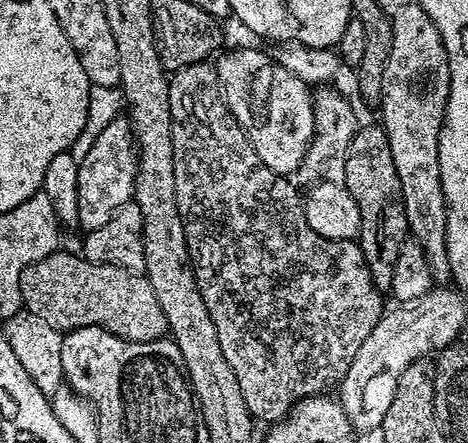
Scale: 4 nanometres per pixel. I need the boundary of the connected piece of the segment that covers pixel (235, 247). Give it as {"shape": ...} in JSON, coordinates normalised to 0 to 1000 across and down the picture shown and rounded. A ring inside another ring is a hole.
{"shape":[[[434,140],[404,144],[378,156],[361,174],[363,264],[368,266],[368,330],[372,332],[372,381],[376,384],[376,465],[385,474],[385,492],[393,501],[393,537],[402,546],[406,582],[415,598],[415,625],[423,639],[427,664],[436,673],[436,691],[444,691],[444,709],[453,709],[453,727],[462,727],[462,763],[470,763],[470,790],[479,790],[479,808],[487,808],[487,826],[504,844],[504,862],[513,862],[513,880],[524,889],[526,914],[541,926],[545,950],[592,953],[609,948],[613,926],[628,919],[639,903],[656,894],[677,894],[705,880],[735,853],[744,826],[752,826],[752,808],[761,808],[761,790],[778,774],[778,763],[795,754],[803,727],[812,727],[821,702],[818,661],[795,637],[795,619],[786,619],[786,591],[778,591],[774,560],[754,542],[703,542],[684,537],[675,519],[654,497],[650,442],[635,433],[613,400],[592,397],[547,348],[534,325],[526,298],[509,280],[509,269],[491,253],[491,242],[476,223],[466,187],[466,156],[455,142]]]}

